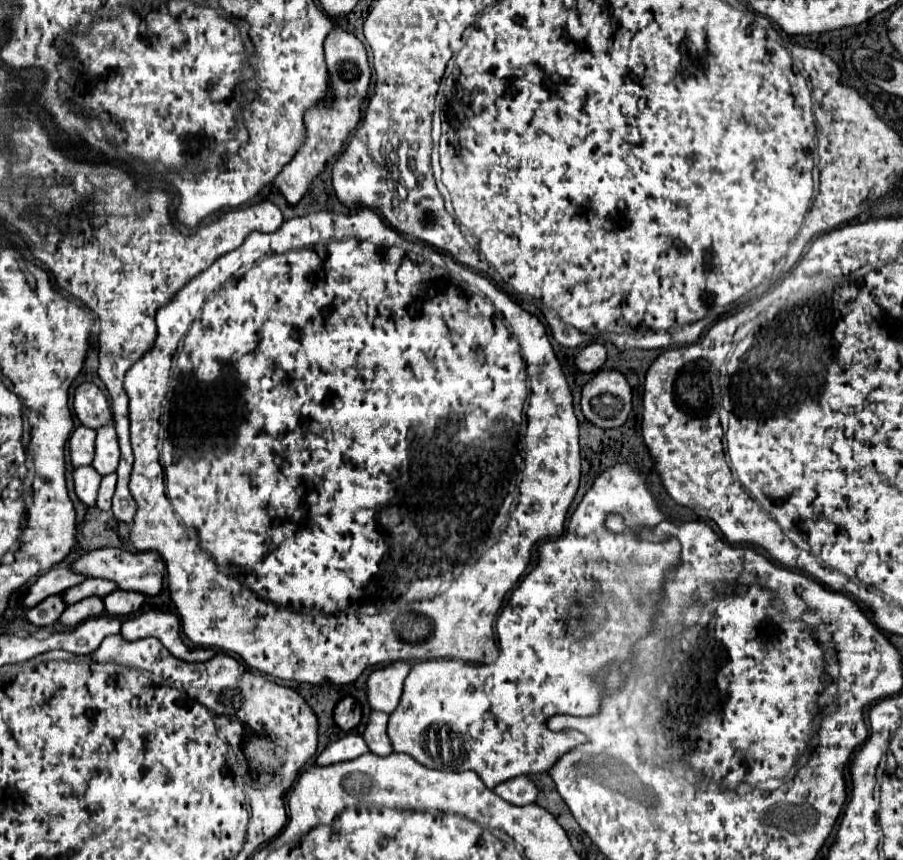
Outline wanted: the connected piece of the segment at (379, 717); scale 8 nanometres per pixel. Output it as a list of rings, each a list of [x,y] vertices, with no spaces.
[[[371,712],[367,728],[363,732],[363,740],[367,740],[367,748],[377,756],[389,756],[393,752],[387,736],[387,720],[389,720],[389,714]]]

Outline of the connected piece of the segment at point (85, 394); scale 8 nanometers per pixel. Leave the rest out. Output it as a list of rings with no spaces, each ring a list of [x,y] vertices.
[[[83,382],[75,388],[73,398],[73,410],[83,426],[87,428],[101,428],[105,424],[111,424],[111,410],[107,404],[105,394],[91,382]]]

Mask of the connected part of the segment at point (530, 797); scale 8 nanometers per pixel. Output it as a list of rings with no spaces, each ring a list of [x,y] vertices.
[[[519,776],[511,782],[505,782],[503,786],[497,786],[493,792],[515,806],[533,804],[537,800],[537,788],[527,776]]]

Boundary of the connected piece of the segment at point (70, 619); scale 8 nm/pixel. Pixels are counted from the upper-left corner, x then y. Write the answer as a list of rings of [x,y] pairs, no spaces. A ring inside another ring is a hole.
[[[91,596],[91,598],[85,598],[77,604],[71,604],[63,610],[63,614],[59,616],[59,622],[63,626],[77,626],[81,624],[83,620],[89,620],[93,616],[101,616],[105,612],[105,606],[103,606],[103,600],[97,598],[97,596]]]

